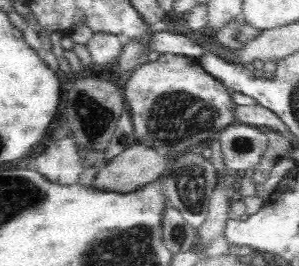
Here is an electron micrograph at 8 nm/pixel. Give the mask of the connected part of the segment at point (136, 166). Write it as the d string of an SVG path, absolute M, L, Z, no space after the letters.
M135 142L109 159L95 173L92 183L101 191L129 193L133 189L143 187L149 181L159 180L159 177L164 175L167 165L170 165L167 156Z

